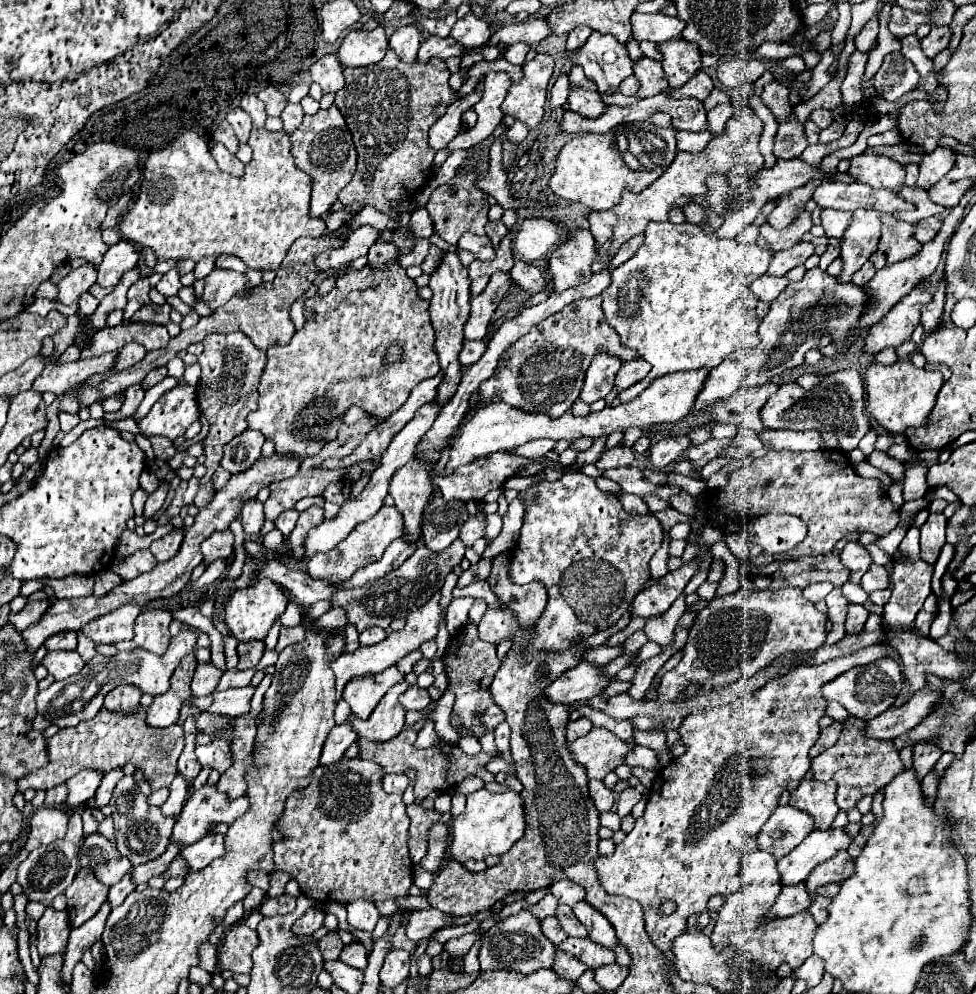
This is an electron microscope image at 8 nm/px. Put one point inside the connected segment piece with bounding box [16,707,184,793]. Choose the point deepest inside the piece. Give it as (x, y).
(89, 745)

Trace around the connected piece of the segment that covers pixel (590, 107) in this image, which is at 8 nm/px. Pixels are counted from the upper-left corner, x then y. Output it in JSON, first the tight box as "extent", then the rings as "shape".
{"extent":[568,87,606,119],"shape":[[[580,87],[570,89],[568,105],[574,113],[582,115],[584,119],[598,119],[606,109],[606,105],[598,93],[590,93],[590,91],[580,89]]]}

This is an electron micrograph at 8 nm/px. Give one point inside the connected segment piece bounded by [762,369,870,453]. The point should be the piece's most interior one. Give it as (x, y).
(837, 403)

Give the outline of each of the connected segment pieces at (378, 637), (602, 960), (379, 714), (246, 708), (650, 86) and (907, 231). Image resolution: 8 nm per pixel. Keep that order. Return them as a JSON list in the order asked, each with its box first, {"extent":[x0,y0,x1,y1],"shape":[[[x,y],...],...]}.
[{"extent":[360,627,388,645],"shape":[[[372,627],[372,629],[366,629],[366,631],[360,633],[360,643],[362,643],[362,645],[376,645],[376,643],[384,641],[386,637],[388,637],[388,635],[386,635],[384,629]]]},{"extent":[556,939,614,969],"shape":[[[566,939],[564,943],[556,945],[556,949],[566,951],[574,957],[578,957],[582,963],[586,963],[590,969],[598,969],[600,965],[614,963],[614,951],[606,949],[590,939]]]},{"extent":[350,681,410,741],"shape":[[[406,681],[396,683],[382,697],[378,707],[366,721],[350,715],[350,723],[358,731],[358,735],[366,737],[370,741],[388,741],[394,735],[398,735],[404,727],[404,715],[406,715],[406,709],[400,705],[398,697],[408,689],[410,689],[410,683],[406,683]]]},{"extent":[194,687,254,717],"shape":[[[238,687],[238,689],[226,689],[226,691],[214,691],[208,697],[194,699],[194,705],[200,711],[218,713],[218,715],[230,715],[240,717],[250,713],[250,699],[254,695],[254,687]]]},{"extent":[634,57,668,99],"shape":[[[648,57],[636,61],[634,75],[640,81],[640,89],[636,93],[638,99],[654,97],[654,95],[662,93],[664,89],[668,89],[668,81],[666,81],[666,77],[662,73],[662,65],[658,61],[652,61]]]},{"extent":[878,213,922,263],"shape":[[[882,213],[880,221],[882,221],[882,237],[880,237],[878,249],[886,253],[888,263],[904,261],[922,249],[922,245],[914,239],[914,233],[916,233],[914,225],[902,223],[888,213]]]}]

